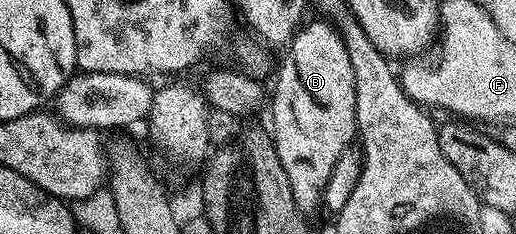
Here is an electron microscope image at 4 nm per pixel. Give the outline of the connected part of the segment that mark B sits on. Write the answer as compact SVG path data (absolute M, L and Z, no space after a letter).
M322 19L317 20L311 25L303 24L289 38L290 46L278 65L278 78L274 81L274 98L271 101L269 98L268 101L271 125L269 128L272 130L276 155L280 155L280 167L284 167L284 175L288 175L292 199L296 199L299 209L307 215L313 214L313 209L323 204L326 184L336 167L336 159L340 159L342 152L355 144L358 127L356 87L352 63L348 63L346 45L333 24Z

